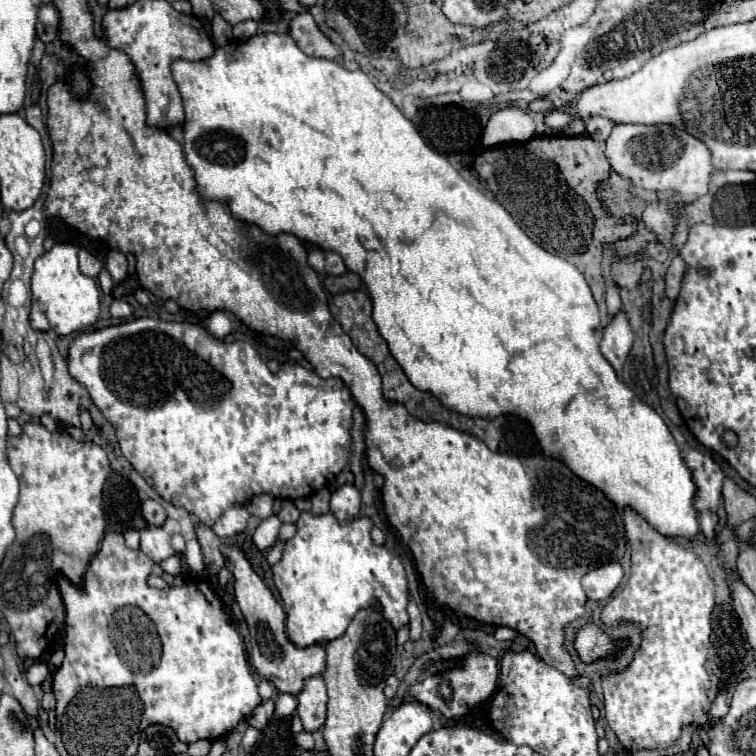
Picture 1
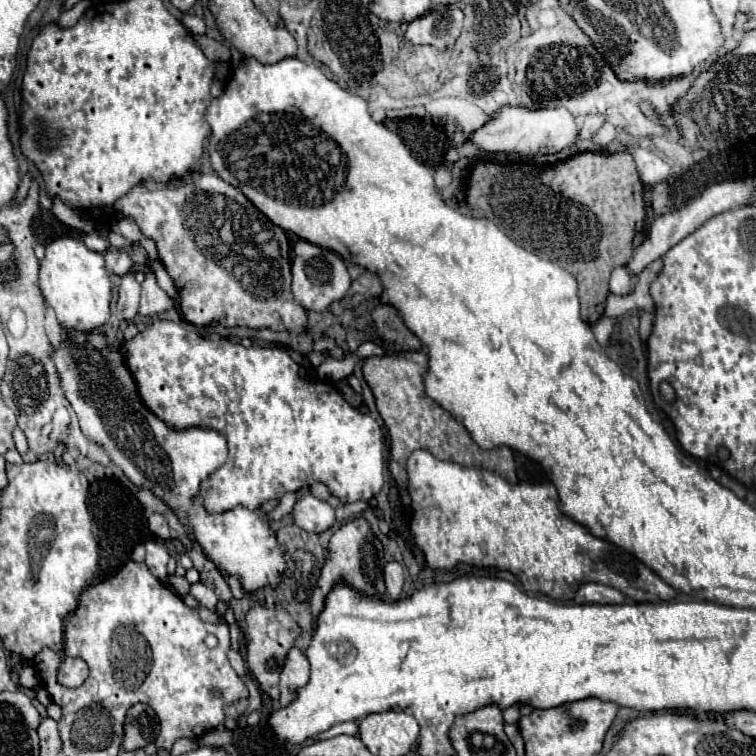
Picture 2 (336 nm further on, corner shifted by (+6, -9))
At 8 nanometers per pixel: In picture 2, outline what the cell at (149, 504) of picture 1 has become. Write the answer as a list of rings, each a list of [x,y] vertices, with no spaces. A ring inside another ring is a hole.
[[[152,513],[152,515],[148,517],[148,529],[150,529],[156,537],[160,537],[160,539],[168,539],[168,537],[170,537],[170,527],[168,527],[164,515],[160,515],[160,513]]]

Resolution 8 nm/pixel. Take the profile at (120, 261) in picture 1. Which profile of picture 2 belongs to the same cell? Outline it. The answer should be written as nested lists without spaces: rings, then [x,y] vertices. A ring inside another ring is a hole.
[[[126,273],[118,287],[118,303],[116,303],[118,317],[126,321],[134,319],[134,315],[138,313],[138,299],[140,299],[140,285],[134,279],[134,273]]]

